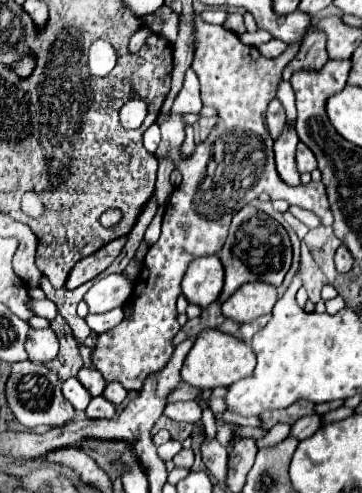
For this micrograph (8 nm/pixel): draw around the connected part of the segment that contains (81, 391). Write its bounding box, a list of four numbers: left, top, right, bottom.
[63,378,91,410]

